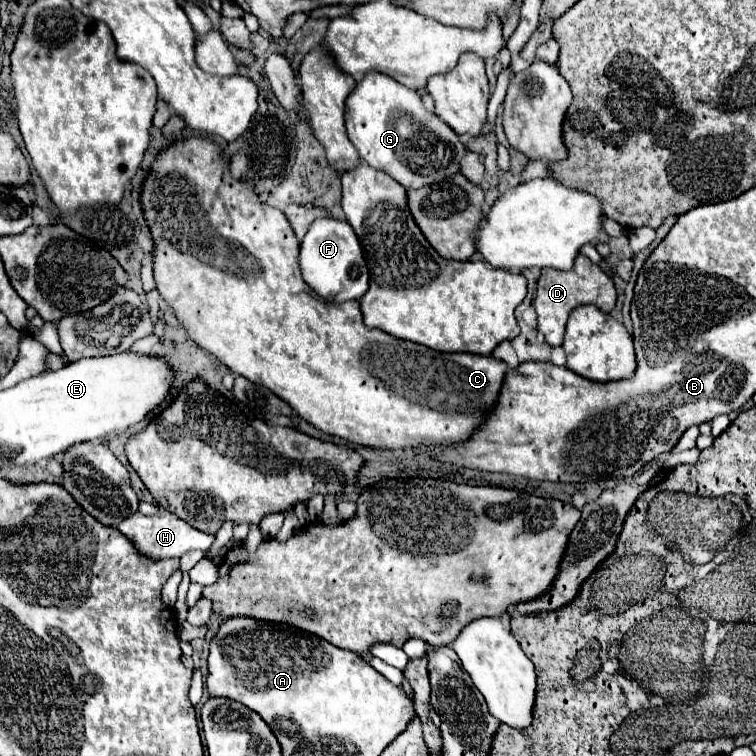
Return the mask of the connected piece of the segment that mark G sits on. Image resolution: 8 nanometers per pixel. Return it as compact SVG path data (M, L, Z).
M369 72L349 94L345 122L349 140L359 150L361 160L393 176L405 190L417 190L451 178L459 172L459 164L467 154L453 128L427 112L415 90L379 72Z

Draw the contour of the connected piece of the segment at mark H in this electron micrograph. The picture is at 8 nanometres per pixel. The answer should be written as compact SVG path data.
M161 512L159 516L143 516L143 514L133 514L127 520L123 520L119 524L119 532L131 540L133 546L137 546L137 552L141 552L143 556L151 558L151 560L165 560L165 558L181 558L185 552L191 550L201 550L201 552L209 552L215 534L207 534L201 532L197 528L193 528L191 524L187 524L185 520L169 514L169 512Z

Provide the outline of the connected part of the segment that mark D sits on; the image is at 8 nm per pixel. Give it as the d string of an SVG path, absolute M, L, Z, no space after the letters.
M583 254L575 258L575 266L569 272L545 268L541 270L541 278L537 282L537 296L533 300L533 306L537 310L537 320L539 320L539 332L545 336L547 344L561 346L565 324L573 308L581 304L593 304L603 312L611 312L615 308L615 300L617 300L617 292L615 292L613 278L607 276L597 264L593 264Z

